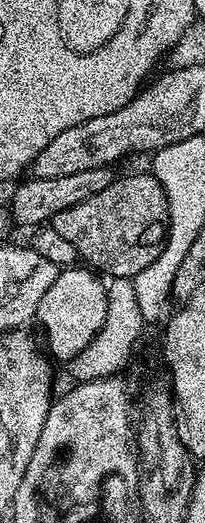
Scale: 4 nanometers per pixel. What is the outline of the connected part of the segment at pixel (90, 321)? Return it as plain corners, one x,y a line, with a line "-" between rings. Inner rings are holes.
65,267
58,272
55,283
51,283
47,295
43,295
35,318
45,332
43,345
50,358
58,357
62,363
68,363
91,343
107,319
106,288
106,282
88,267

